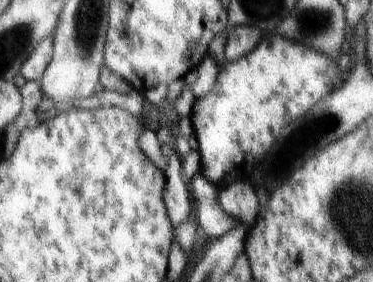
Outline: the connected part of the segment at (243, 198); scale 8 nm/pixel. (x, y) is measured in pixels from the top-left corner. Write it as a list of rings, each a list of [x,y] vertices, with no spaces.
[[[249,180],[233,181],[219,187],[219,204],[232,218],[251,226],[258,212],[258,198]]]

